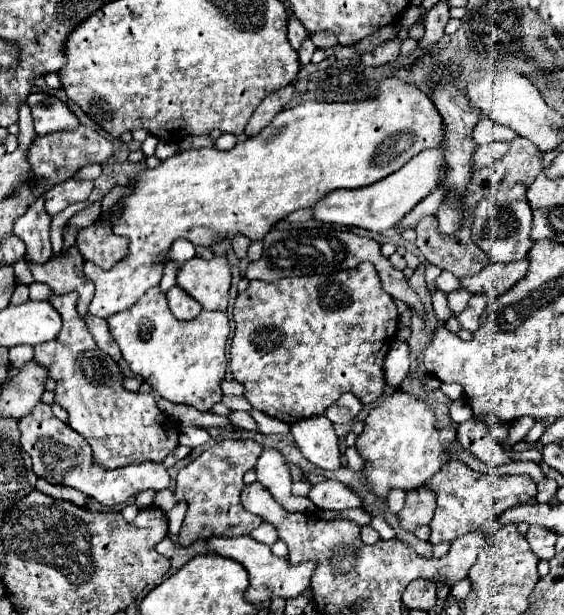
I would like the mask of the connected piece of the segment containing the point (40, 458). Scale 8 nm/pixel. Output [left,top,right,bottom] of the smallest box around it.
[19,403,169,505]

